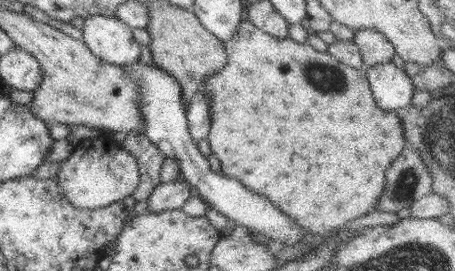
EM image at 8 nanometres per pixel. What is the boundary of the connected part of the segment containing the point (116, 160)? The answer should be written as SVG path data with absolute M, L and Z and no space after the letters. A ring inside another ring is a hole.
M101 134L96 137L88 138L82 141L70 154L68 160L64 160L59 174L55 177L64 199L70 201L72 205L81 209L97 209L103 206L111 205L130 196L139 182L139 169L135 158L128 154L120 144L118 144L111 136Z

